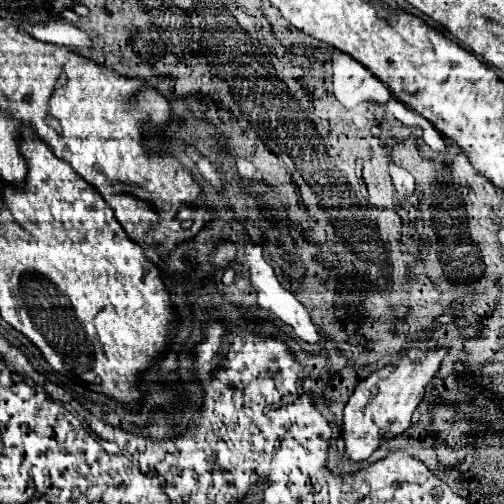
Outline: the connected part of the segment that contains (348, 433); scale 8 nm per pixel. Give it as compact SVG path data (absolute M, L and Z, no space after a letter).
M446 349L408 351L400 357L396 365L378 369L368 379L358 383L356 391L352 393L352 397L344 407L344 423L342 423L344 453L350 461L356 461L356 463L368 461L370 455L380 447L384 439L392 439L408 431L410 417L414 409L420 405L424 387L430 383L430 379L438 371L444 357L446 357Z

